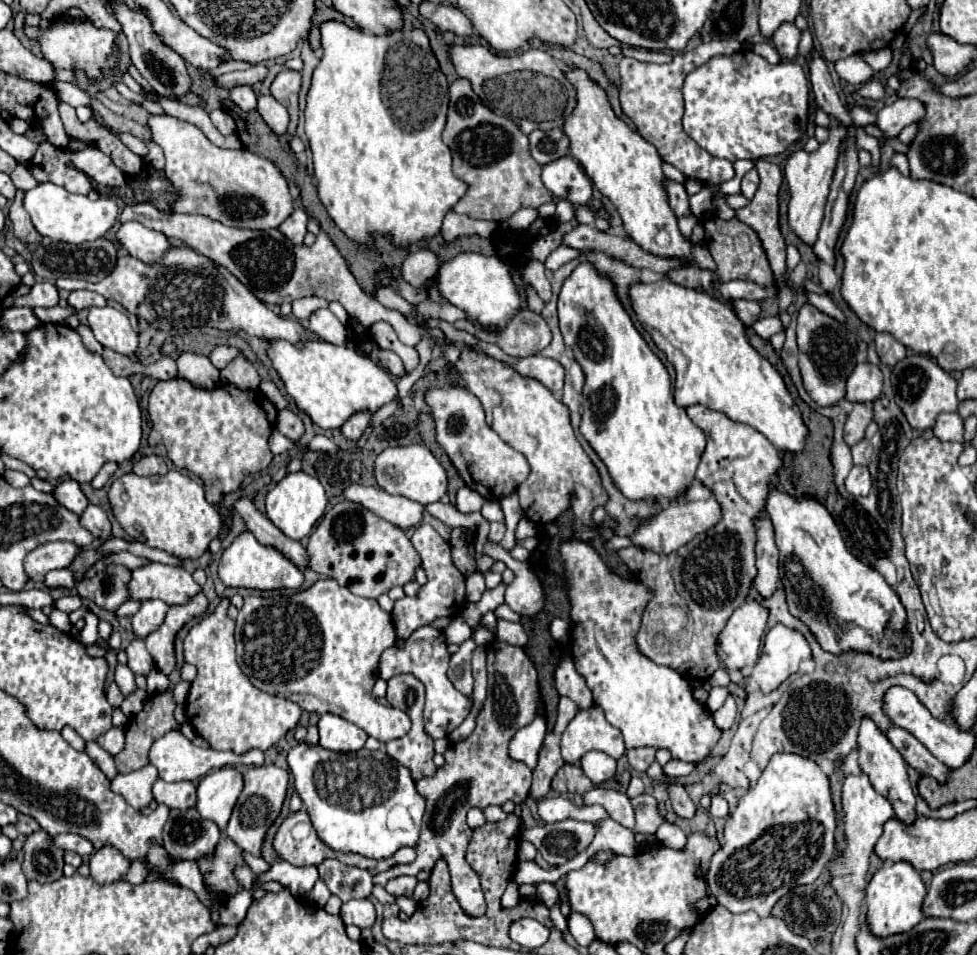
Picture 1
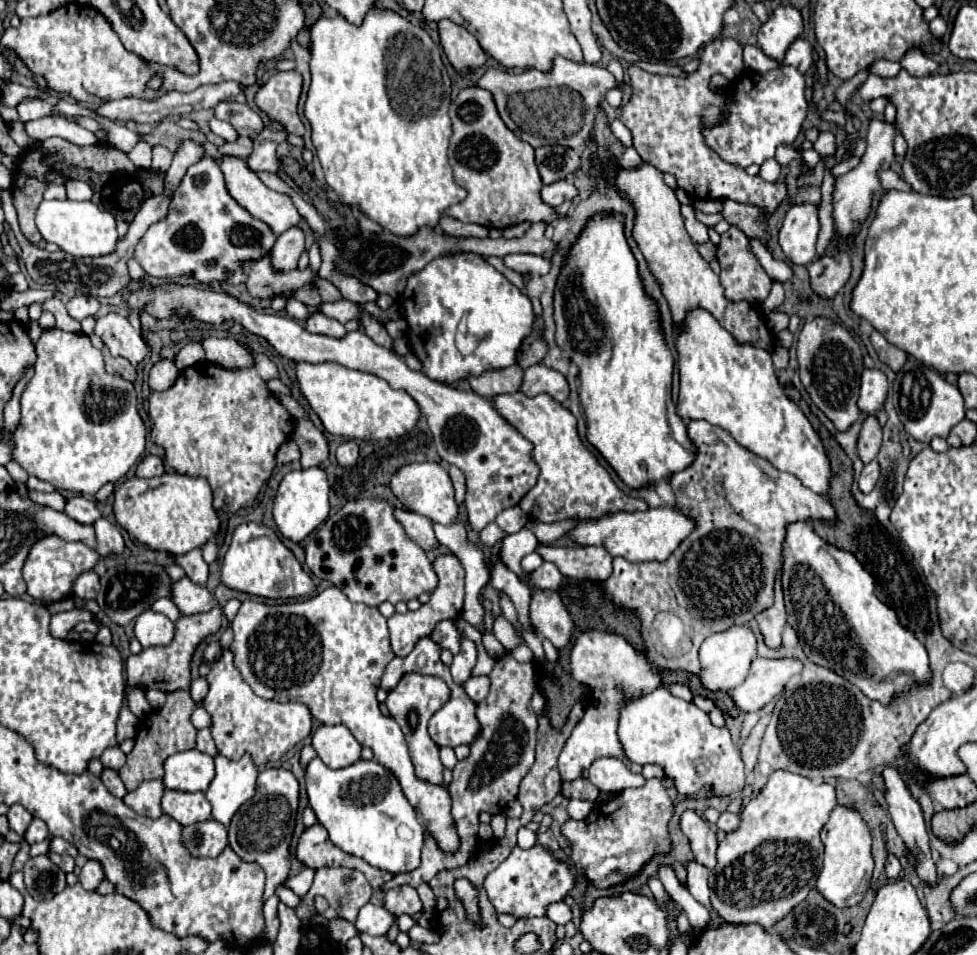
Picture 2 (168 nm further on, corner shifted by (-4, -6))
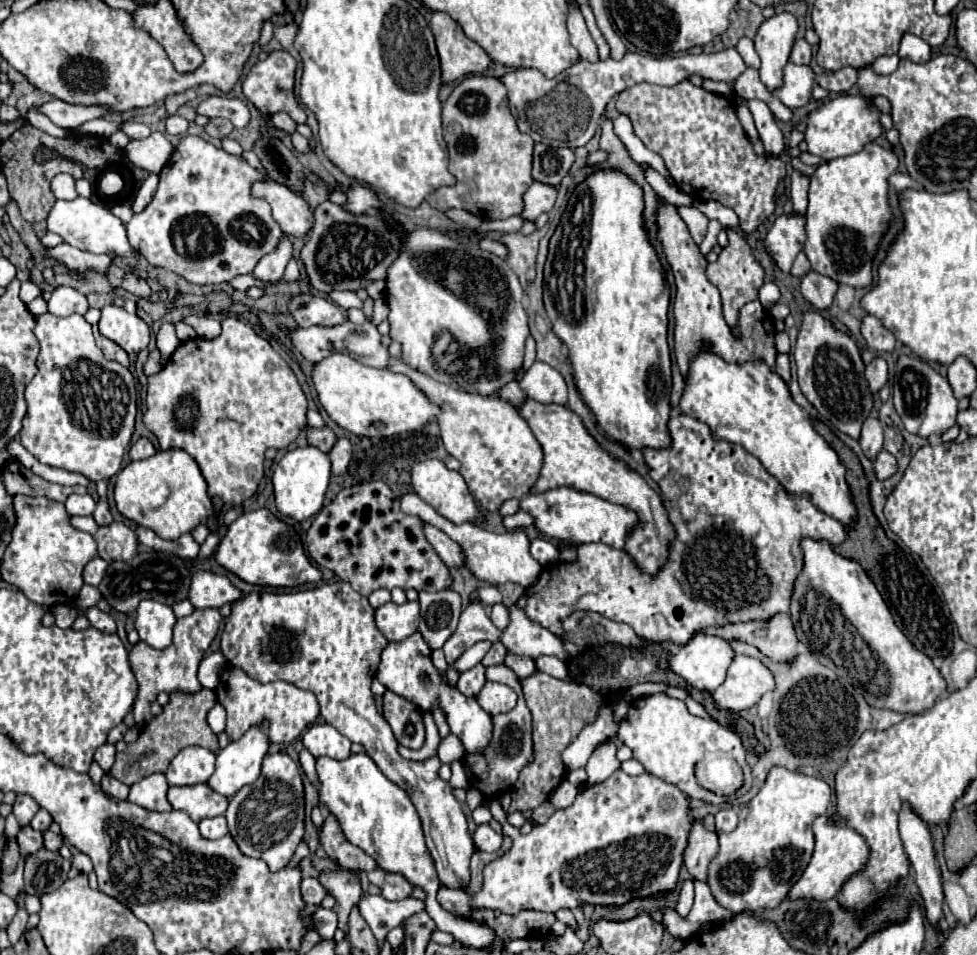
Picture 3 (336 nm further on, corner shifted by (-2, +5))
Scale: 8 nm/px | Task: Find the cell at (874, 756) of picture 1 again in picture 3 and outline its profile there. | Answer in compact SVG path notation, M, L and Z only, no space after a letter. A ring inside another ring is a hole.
M904 802L902 810L900 810L900 838L904 842L904 850L906 850L908 858L910 858L910 864L914 868L914 878L916 878L916 884L918 884L920 894L924 898L926 916L928 916L928 920L934 926L938 926L938 922L942 918L942 900L944 900L944 894L942 894L942 876L940 876L936 858L934 858L930 830L928 830L926 822L922 822L922 818L918 818L918 814L914 814L914 810L912 810L912 806L908 802Z

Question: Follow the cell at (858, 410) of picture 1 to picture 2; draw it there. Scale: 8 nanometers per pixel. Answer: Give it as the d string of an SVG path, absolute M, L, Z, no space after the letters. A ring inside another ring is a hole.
M870 415L864 423L862 423L862 431L858 437L858 455L864 463L870 463L882 445L882 427L878 423L878 419L874 415Z

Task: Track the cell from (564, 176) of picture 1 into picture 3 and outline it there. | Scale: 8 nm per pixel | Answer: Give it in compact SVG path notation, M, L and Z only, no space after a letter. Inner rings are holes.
M534 182L524 196L522 218L536 220L542 212L550 212L556 202L556 194L558 194L556 186L546 186L544 182Z

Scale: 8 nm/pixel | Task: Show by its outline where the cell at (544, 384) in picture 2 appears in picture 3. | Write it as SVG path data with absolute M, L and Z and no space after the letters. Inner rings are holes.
M534 362L530 370L522 376L520 388L528 398L542 404L566 404L568 400L568 390L562 374L546 362Z

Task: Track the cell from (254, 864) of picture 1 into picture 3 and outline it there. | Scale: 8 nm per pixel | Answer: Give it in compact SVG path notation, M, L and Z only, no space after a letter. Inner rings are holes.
M318 908L314 914L312 914L312 924L316 928L316 932L322 936L322 938L334 938L334 932L338 928L338 916L334 910L326 910L326 908Z

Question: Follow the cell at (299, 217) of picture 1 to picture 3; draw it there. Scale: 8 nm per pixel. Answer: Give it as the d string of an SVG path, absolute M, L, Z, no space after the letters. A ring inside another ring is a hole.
M284 234L282 236L282 242L278 242L274 254L266 254L266 258L262 258L258 262L258 266L254 268L254 276L264 280L264 282L274 282L274 280L280 280L282 274L284 274L284 268L286 264L290 262L292 258L292 242L290 238Z

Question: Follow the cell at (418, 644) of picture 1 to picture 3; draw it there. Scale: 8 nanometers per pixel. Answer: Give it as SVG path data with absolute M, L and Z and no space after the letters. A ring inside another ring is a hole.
M416 632L402 642L390 642L382 652L376 678L388 690L418 704L418 708L424 712L434 712L434 708L442 708L446 714L450 732L462 740L466 752L482 752L484 746L490 742L490 736L492 736L490 714L482 710L476 698L466 698L456 686L448 684L446 672L440 672L432 664L432 650L426 646L426 640L422 638L422 634Z

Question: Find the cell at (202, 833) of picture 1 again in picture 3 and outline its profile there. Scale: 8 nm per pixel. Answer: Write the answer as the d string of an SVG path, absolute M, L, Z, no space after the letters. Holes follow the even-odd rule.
M214 816L214 818L204 818L198 822L200 826L200 834L208 840L216 840L228 834L228 826L226 826L226 818L224 816Z

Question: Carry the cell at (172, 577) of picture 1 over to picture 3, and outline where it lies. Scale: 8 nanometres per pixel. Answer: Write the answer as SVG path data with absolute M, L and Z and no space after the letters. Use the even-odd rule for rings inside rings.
M198 570L192 574L188 600L194 608L220 608L226 602L236 602L242 592L230 584L226 576Z

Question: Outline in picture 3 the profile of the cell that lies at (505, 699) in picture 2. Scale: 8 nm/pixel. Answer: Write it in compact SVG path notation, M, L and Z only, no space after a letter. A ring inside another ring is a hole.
M506 664L488 666L486 668L486 680L510 686L518 694L518 704L516 704L516 708L512 708L506 714L492 716L492 724L494 724L492 740L488 742L488 746L482 752L466 754L462 758L462 764L464 764L464 770L466 770L466 778L470 780L470 788L480 790L486 796L486 800L498 800L498 796L508 792L508 788L516 782L518 772L532 758L532 714L530 714L530 710L528 710L528 706L524 702L522 684L520 684L518 676Z

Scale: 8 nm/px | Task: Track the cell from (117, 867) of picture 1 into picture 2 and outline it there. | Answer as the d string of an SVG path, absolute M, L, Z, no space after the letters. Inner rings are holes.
M86 861L86 865L82 867L78 879L80 879L82 887L86 887L86 889L96 889L96 887L104 881L102 865L100 865L98 861Z

